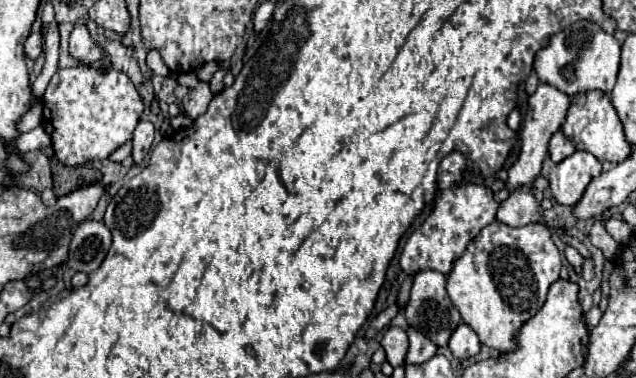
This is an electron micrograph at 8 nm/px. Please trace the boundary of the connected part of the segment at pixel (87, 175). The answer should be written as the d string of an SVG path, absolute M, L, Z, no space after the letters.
M51 155L49 161L51 161L51 171L53 171L53 193L57 197L67 195L83 185L95 183L101 179L101 173L93 167L67 167L59 163L55 155Z

